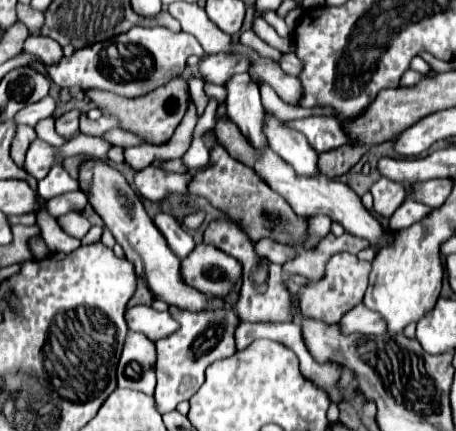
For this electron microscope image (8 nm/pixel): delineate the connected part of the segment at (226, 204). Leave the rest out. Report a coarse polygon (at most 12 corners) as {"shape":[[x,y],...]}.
{"shape":[[217,141],[187,189],[249,225],[301,241],[305,219]]}

